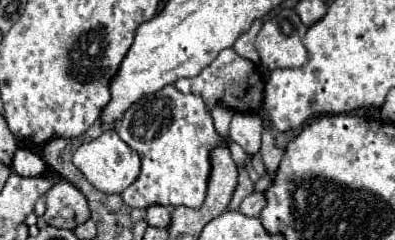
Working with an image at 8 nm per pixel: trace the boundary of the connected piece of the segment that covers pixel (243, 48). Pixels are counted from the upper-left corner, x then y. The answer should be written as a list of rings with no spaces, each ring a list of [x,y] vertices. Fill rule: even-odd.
[[[255,20],[253,26],[251,26],[245,34],[241,34],[241,36],[237,38],[235,46],[233,46],[237,54],[241,54],[243,58],[249,58],[249,60],[255,62],[255,64],[259,64],[259,56],[257,56],[257,50],[255,50],[255,46],[253,46],[253,42],[255,42],[255,36],[257,36],[257,32],[261,30],[261,26],[263,26],[263,22],[261,22],[261,20]]]

